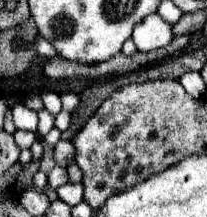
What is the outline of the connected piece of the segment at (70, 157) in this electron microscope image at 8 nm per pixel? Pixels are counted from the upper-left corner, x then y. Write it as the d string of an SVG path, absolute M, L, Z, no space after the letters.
M60 140L54 148L54 158L60 166L70 166L76 158L76 150L74 150L74 144L72 142L66 142L66 140Z

